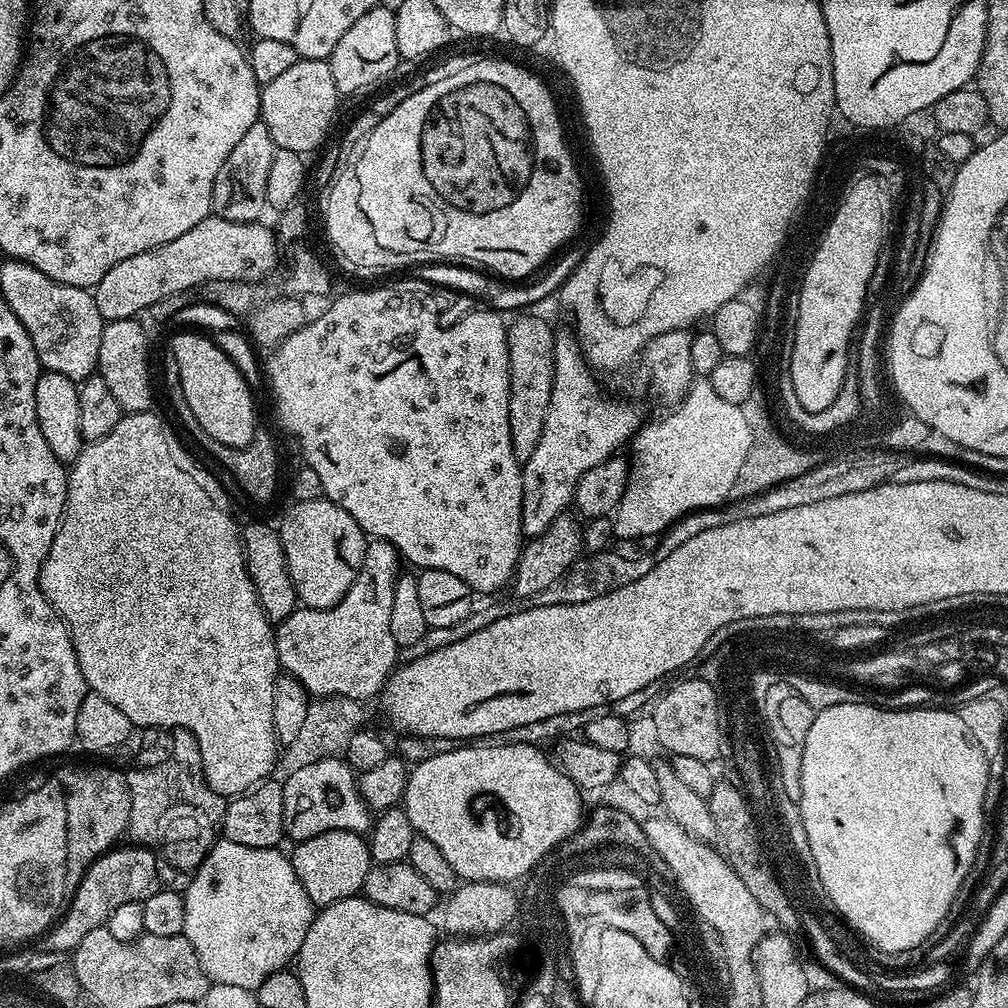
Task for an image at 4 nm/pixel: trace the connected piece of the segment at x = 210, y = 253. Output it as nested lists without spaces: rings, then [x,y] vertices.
[[[209,214],[202,222],[198,222],[198,226],[194,226],[194,230],[186,230],[186,234],[174,238],[174,242],[166,242],[162,246],[158,246],[154,250],[146,250],[142,254],[134,254],[134,258],[126,258],[126,262],[118,262],[118,266],[110,266],[110,270],[106,270],[102,282],[98,282],[94,289],[96,305],[102,314],[102,318],[107,322],[109,320],[130,320],[139,317],[141,314],[147,313],[150,306],[154,306],[154,302],[158,302],[162,298],[166,298],[170,294],[178,294],[178,290],[190,290],[190,286],[199,286],[202,282],[210,282],[211,280],[242,280],[245,282],[257,282],[263,276],[268,276],[276,268],[276,244],[278,245],[278,237],[271,227],[267,228],[263,222],[250,221],[227,221],[215,214]]]

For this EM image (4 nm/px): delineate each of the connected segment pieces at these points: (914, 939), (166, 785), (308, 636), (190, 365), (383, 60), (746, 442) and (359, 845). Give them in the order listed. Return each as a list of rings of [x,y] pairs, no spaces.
[[[845,702],[840,705],[830,705],[817,714],[817,717],[814,718],[814,724],[810,728],[809,733],[806,734],[805,750],[802,754],[801,820],[805,826],[806,838],[809,839],[810,854],[813,855],[814,862],[817,864],[818,876],[826,888],[826,894],[828,894],[832,900],[837,913],[839,913],[857,933],[860,931],[865,941],[869,942],[873,936],[877,936],[880,940],[879,943],[881,945],[885,944],[885,947],[893,953],[919,949],[920,944],[923,943],[935,927],[942,922],[944,916],[947,915],[948,912],[953,911],[954,905],[957,903],[956,895],[962,886],[963,879],[966,878],[968,871],[972,868],[972,863],[975,860],[975,852],[978,850],[979,838],[986,827],[986,815],[983,810],[983,796],[986,794],[986,786],[987,778],[984,776],[984,760],[981,759],[980,752],[977,751],[977,747],[975,747],[974,742],[971,741],[970,735],[966,734],[964,724],[961,723],[961,720],[957,720],[956,716],[928,712],[926,710],[910,710],[906,706],[901,707],[901,712],[899,712],[896,708],[875,708],[872,704],[851,704],[851,702]]]
[[[178,727],[171,731],[174,738],[174,752],[165,762],[148,768],[141,767],[136,791],[136,812],[130,817],[127,837],[133,845],[139,847],[157,847],[168,837],[171,809],[186,805],[188,813],[204,811],[208,823],[208,834],[213,838],[220,832],[225,816],[227,797],[220,796],[205,782],[204,767],[202,766],[202,750],[197,738],[185,727]]]
[[[375,538],[367,541],[364,565],[354,578],[350,590],[332,608],[297,607],[290,618],[275,625],[276,658],[279,667],[292,676],[308,692],[309,697],[345,696],[359,702],[379,697],[398,664],[398,649],[394,634],[390,634],[390,606],[394,606],[396,577],[401,575],[402,557],[394,545]]]
[[[200,332],[178,333],[172,340],[170,354],[178,362],[180,385],[188,407],[187,415],[196,419],[195,427],[206,430],[206,434],[210,434],[210,438],[214,438],[214,442],[222,442],[222,446],[246,448],[258,431],[256,404],[252,401],[253,389],[246,382],[246,378],[242,378],[236,360],[232,356],[222,354],[222,350],[218,350],[216,341],[211,335],[203,336]]]
[[[377,6],[362,14],[346,34],[342,34],[338,46],[334,46],[330,63],[334,74],[334,86],[337,93],[360,92],[371,84],[379,82],[383,76],[388,76],[401,63],[398,54],[398,37],[394,31],[395,11],[391,7]]]
[[[706,382],[693,383],[692,387],[688,389],[687,394],[683,400],[675,405],[676,408],[669,416],[664,416],[661,420],[656,420],[653,424],[645,423],[640,431],[636,433],[634,439],[631,441],[630,449],[632,448],[632,456],[630,455],[630,471],[628,474],[628,485],[620,499],[620,505],[616,507],[614,513],[613,530],[617,537],[620,536],[652,536],[663,533],[665,530],[672,527],[677,520],[701,510],[712,510],[717,506],[723,505],[729,499],[729,492],[734,486],[734,480],[738,477],[738,470],[743,466],[751,448],[752,448],[752,434],[750,427],[746,424],[745,415],[741,405],[734,402],[726,402],[714,390],[714,386],[710,386]]]
[[[330,830],[326,834],[299,841],[293,848],[296,849],[290,852],[290,859],[294,874],[298,874],[298,882],[302,882],[306,894],[316,906],[333,904],[357,895],[363,889],[366,874],[373,866],[368,841],[359,832]]]

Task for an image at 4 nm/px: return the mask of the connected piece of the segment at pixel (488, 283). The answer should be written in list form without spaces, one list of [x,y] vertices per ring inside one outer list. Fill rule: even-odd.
[[[576,246],[574,248],[569,247],[538,279],[539,282],[534,282],[532,284],[525,283],[523,286],[518,284],[510,284],[502,288],[498,283],[497,279],[493,277],[484,275],[475,269],[463,266],[463,265],[453,265],[446,262],[433,262],[430,264],[417,265],[412,274],[417,281],[421,283],[436,284],[440,287],[446,287],[454,289],[457,293],[473,296],[476,299],[485,301],[489,304],[489,307],[495,309],[499,312],[507,312],[506,310],[518,310],[526,306],[530,306],[546,296],[552,295],[559,289],[560,285],[568,279],[569,274],[571,274],[577,265],[580,264],[582,258],[587,252],[587,247]]]

